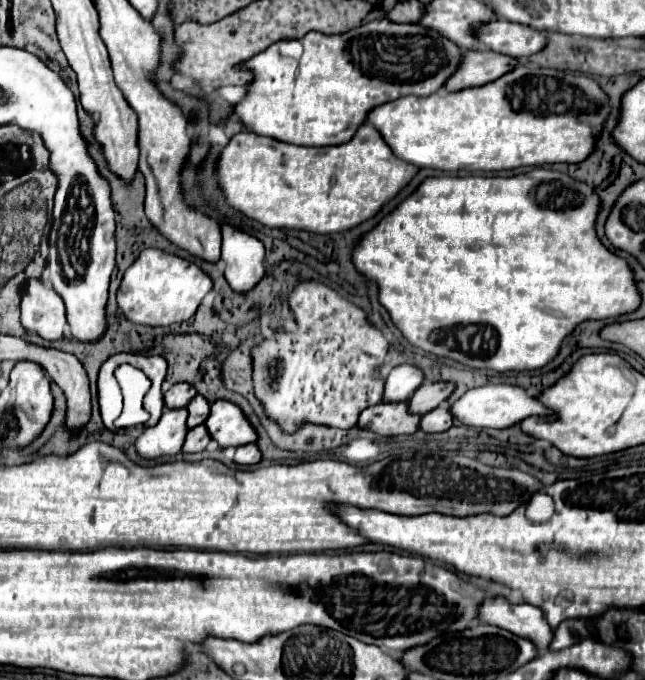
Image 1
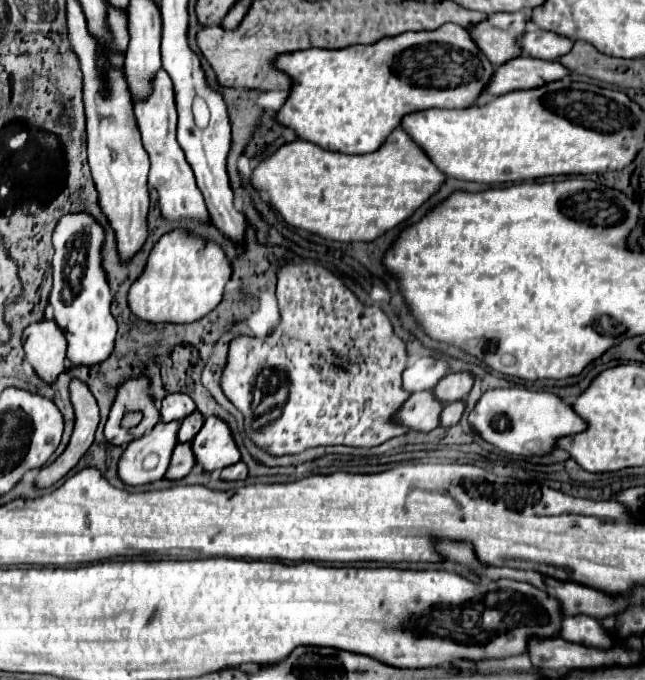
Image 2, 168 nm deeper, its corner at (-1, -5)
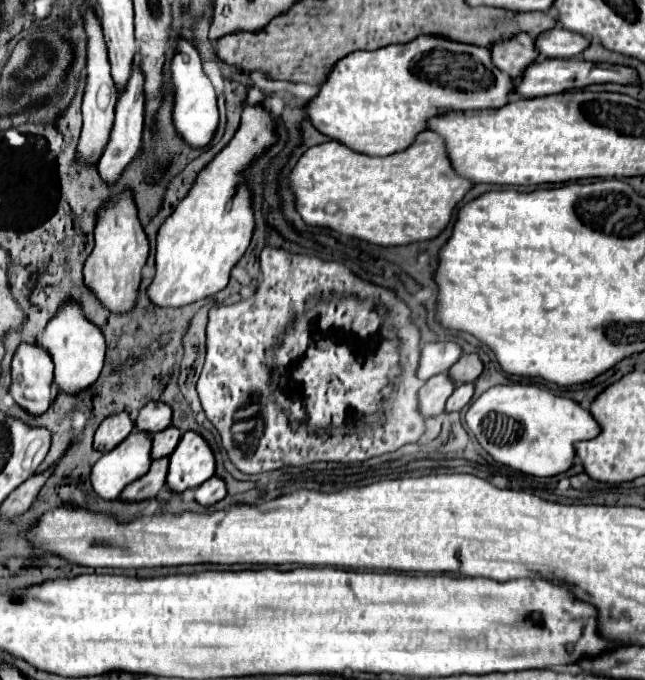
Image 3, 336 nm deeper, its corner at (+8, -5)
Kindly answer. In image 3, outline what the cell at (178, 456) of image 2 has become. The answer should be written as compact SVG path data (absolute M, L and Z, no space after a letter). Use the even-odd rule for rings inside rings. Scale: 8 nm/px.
M168 457L166 459L156 459L152 461L150 471L140 477L138 481L130 483L120 499L128 499L128 501L142 501L142 499L150 499L154 497L164 485L166 485L166 475L168 475Z

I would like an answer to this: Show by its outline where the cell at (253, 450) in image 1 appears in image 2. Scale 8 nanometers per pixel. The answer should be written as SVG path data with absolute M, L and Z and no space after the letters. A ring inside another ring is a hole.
M239 461L231 467L225 467L221 471L221 479L223 481L243 481L243 479L247 479L247 465L243 461Z

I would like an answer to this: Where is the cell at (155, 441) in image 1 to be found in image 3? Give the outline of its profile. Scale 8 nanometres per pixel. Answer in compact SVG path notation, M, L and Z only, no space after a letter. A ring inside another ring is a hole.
M132 431L116 449L104 453L92 467L92 487L104 499L118 499L128 483L134 483L150 469L152 435Z

